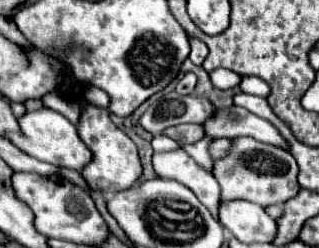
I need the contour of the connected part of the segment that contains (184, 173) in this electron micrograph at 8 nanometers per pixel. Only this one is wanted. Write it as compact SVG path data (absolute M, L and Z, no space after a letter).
M183 148L163 154L153 154L153 168L157 176L177 180L191 188L195 196L207 206L207 210L217 218L217 202L219 202L219 184L211 172L203 170L185 154Z

